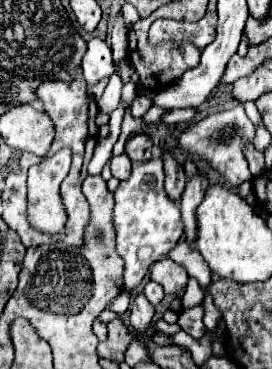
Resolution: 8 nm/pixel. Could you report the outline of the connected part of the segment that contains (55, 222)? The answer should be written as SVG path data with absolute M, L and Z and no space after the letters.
M61 149L59 153L55 153L53 157L45 157L37 165L33 165L28 170L27 175L27 221L33 229L41 231L41 233L61 233L65 229L67 223L67 213L63 209L63 201L61 201L60 185L61 181L67 177L71 165L71 151Z

